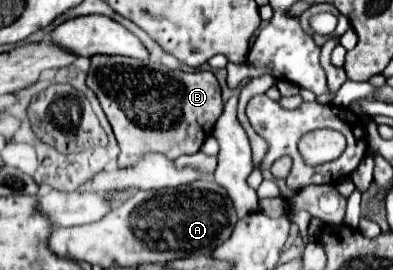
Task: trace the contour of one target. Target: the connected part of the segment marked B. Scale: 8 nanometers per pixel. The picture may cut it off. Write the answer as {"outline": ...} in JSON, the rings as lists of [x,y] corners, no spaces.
{"outline":[[[94,55],[86,85],[96,93],[114,129],[120,145],[120,167],[132,165],[146,151],[158,151],[168,159],[200,151],[224,111],[220,85],[210,71],[184,73],[156,63],[144,65],[130,57]]]}

